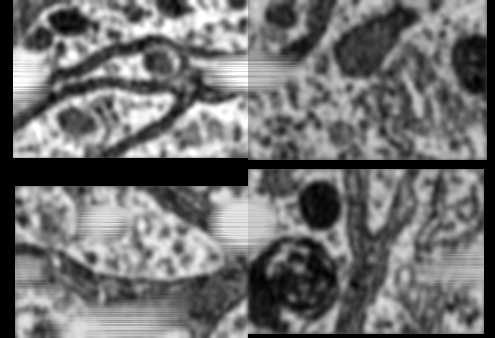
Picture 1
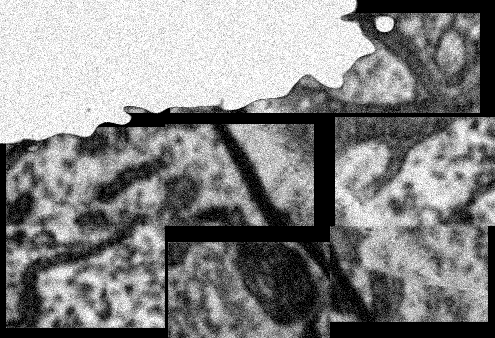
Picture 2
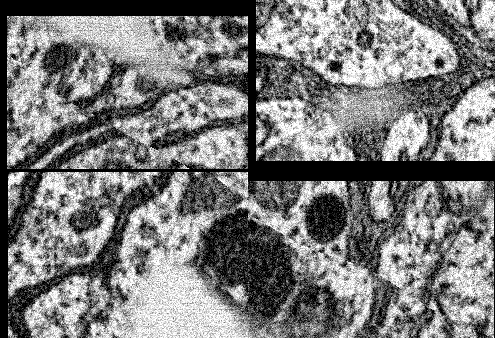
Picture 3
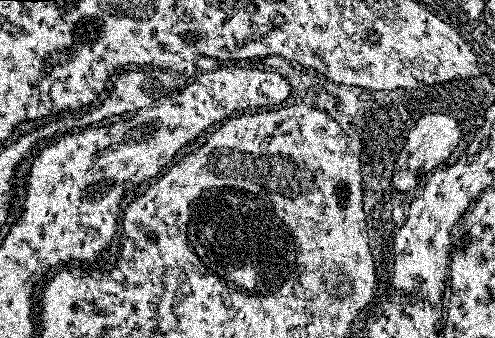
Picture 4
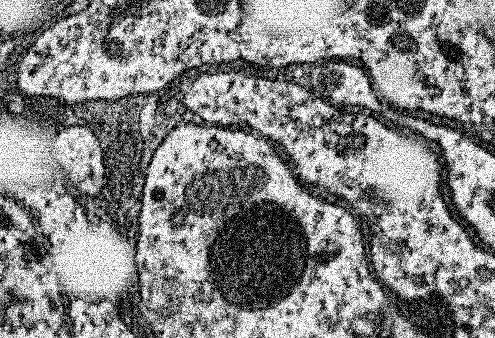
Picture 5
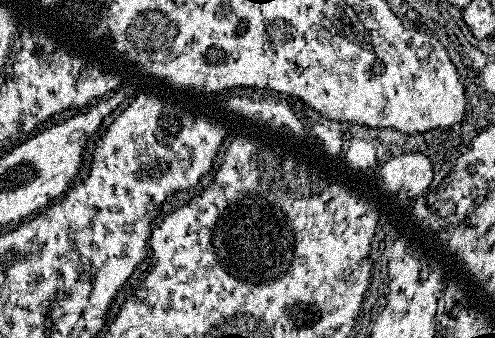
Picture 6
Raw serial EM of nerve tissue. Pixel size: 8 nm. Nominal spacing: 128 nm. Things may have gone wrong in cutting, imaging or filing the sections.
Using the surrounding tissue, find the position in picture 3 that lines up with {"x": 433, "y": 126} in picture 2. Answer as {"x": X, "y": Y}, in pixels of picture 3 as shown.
{"x": 455, "y": 91}

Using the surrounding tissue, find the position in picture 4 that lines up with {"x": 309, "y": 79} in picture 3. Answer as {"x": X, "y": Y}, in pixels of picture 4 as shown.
{"x": 306, "y": 77}

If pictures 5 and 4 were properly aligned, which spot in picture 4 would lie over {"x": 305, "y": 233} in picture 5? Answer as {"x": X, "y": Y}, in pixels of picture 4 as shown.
{"x": 189, "y": 221}

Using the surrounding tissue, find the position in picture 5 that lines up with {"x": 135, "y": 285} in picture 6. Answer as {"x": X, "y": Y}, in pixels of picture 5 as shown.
{"x": 374, "y": 302}

